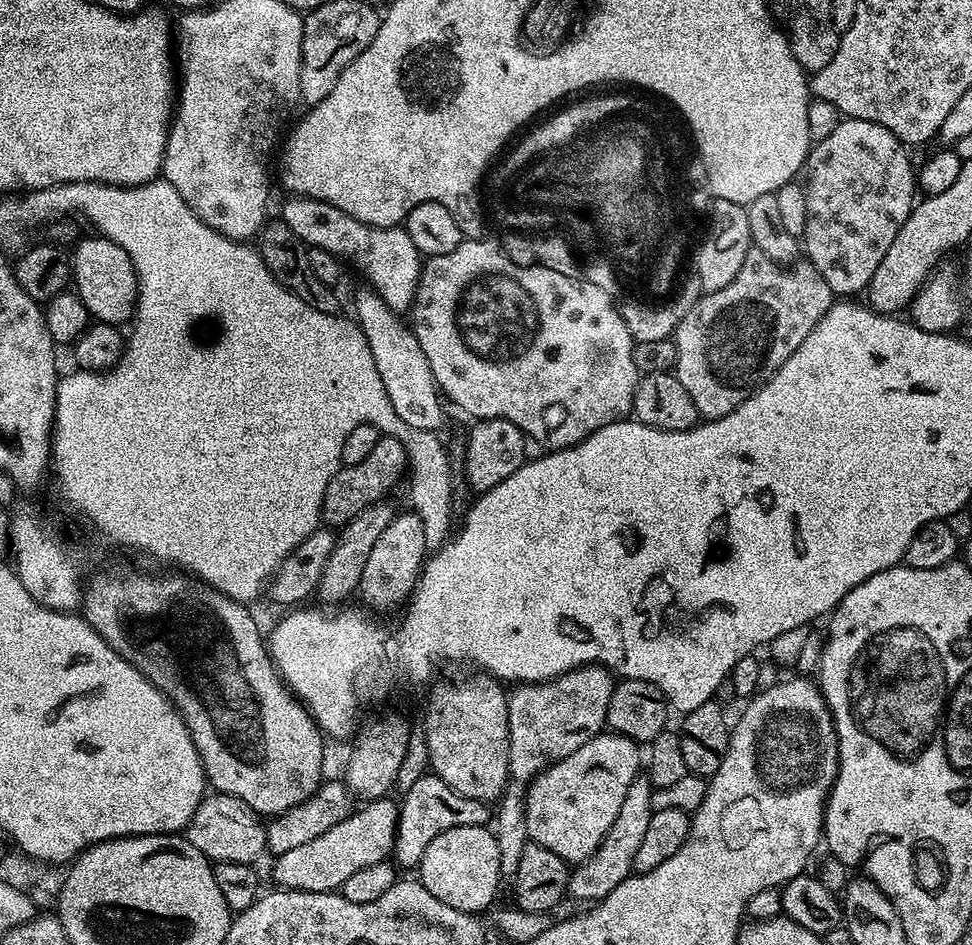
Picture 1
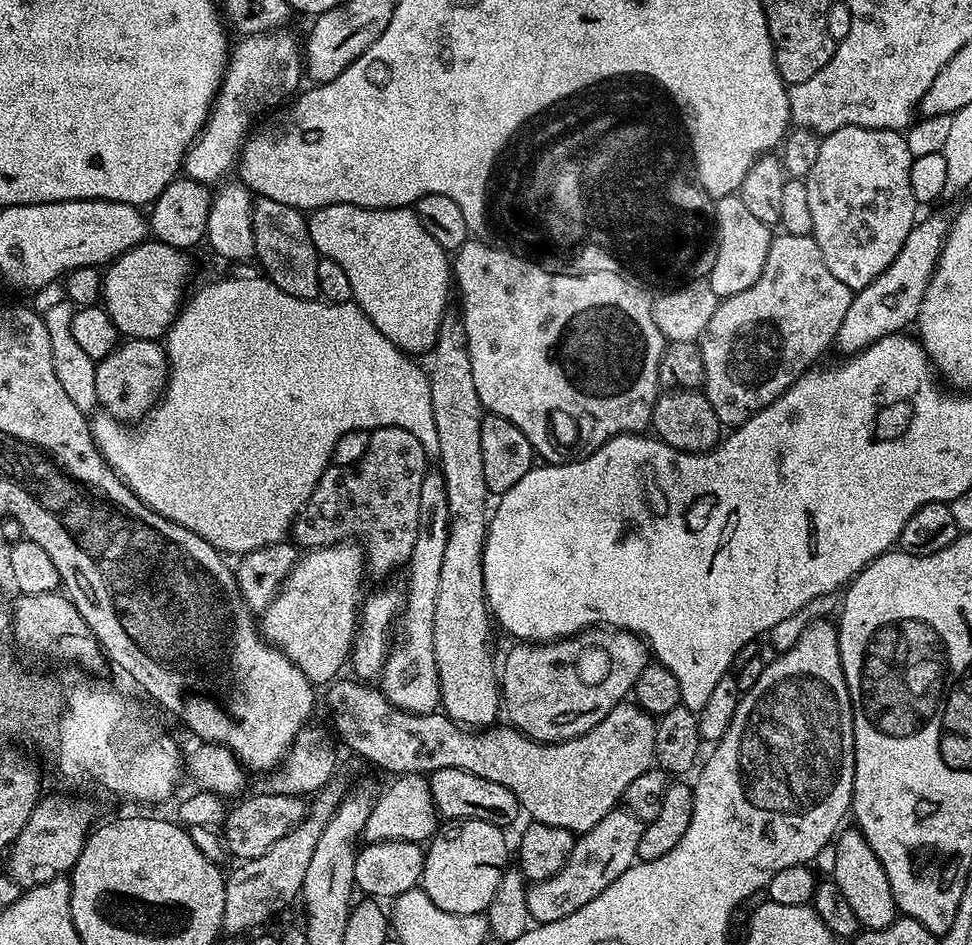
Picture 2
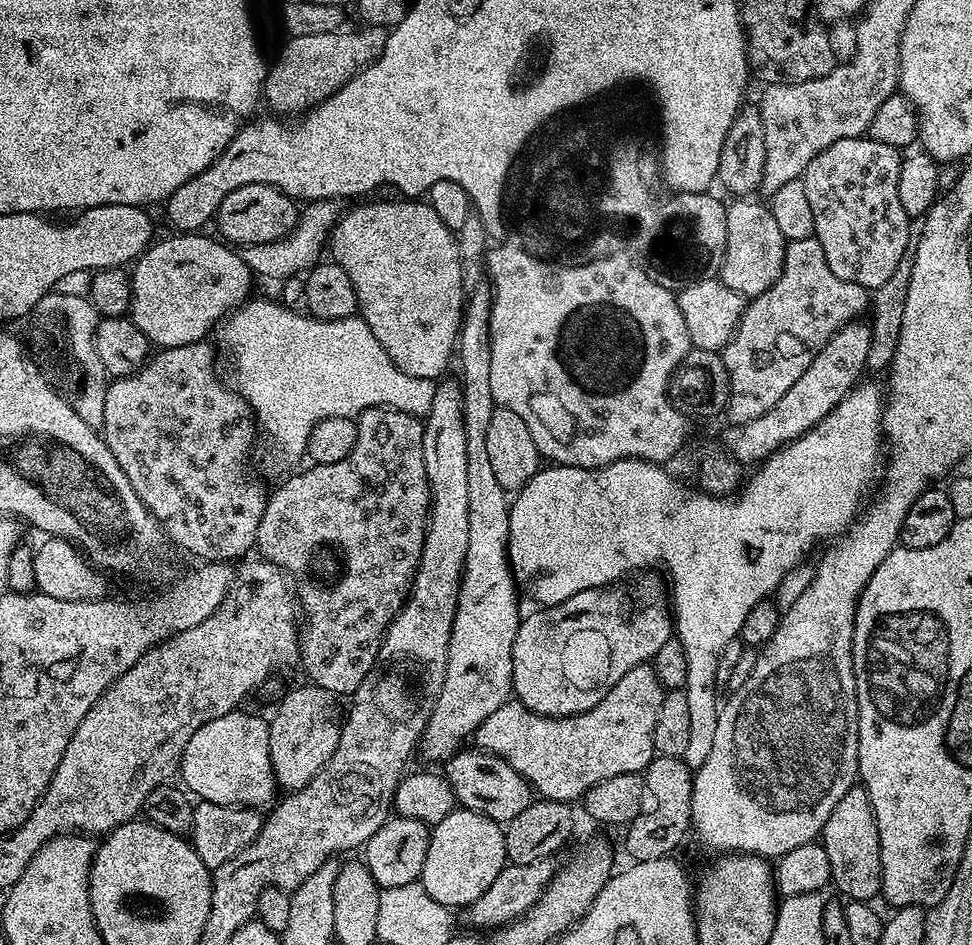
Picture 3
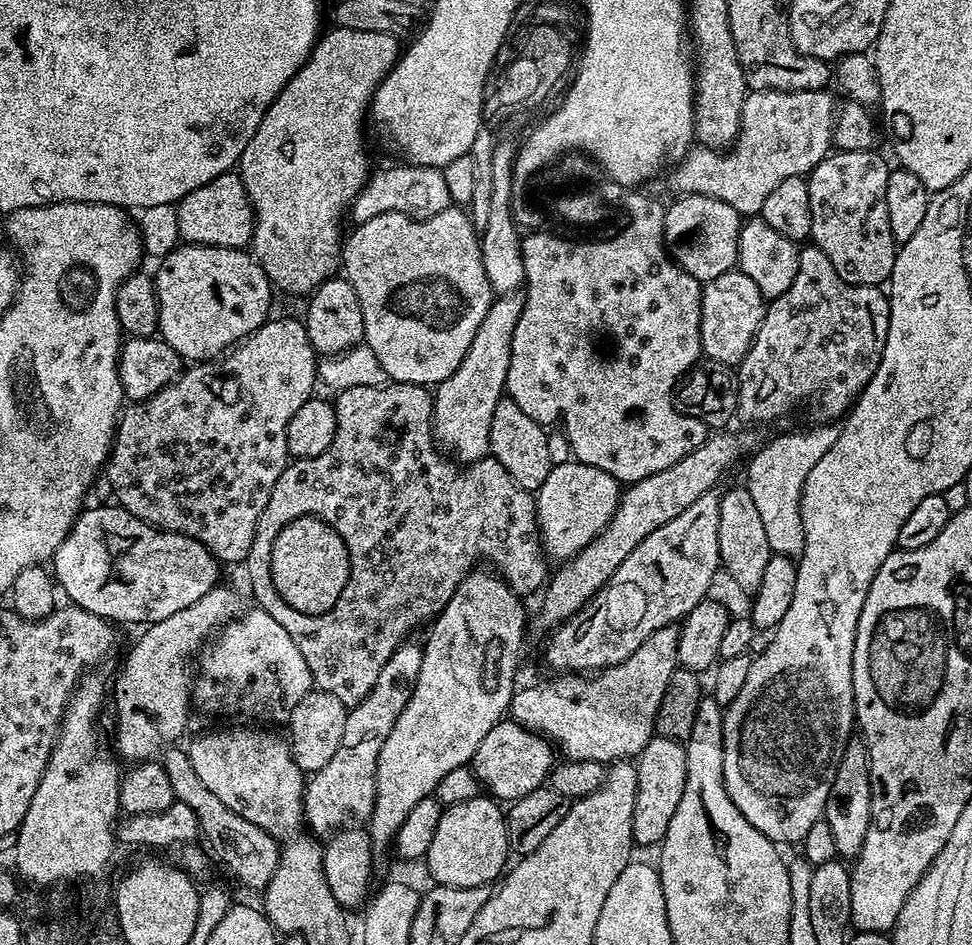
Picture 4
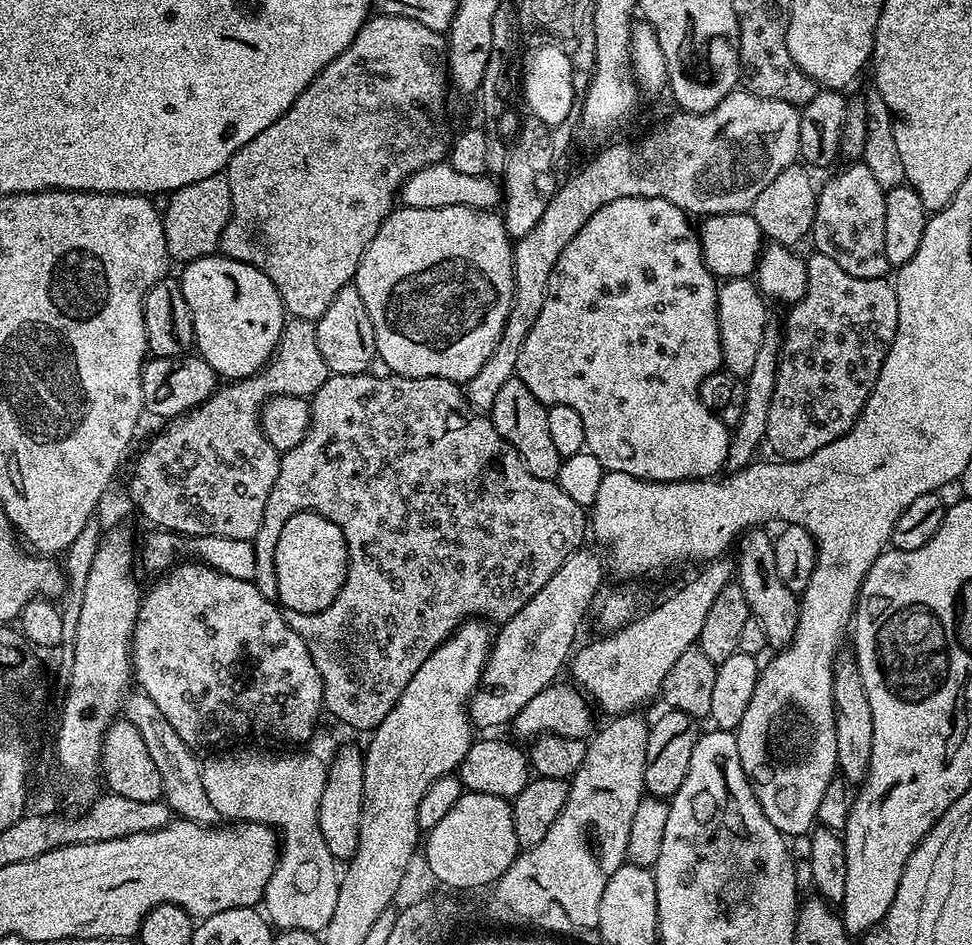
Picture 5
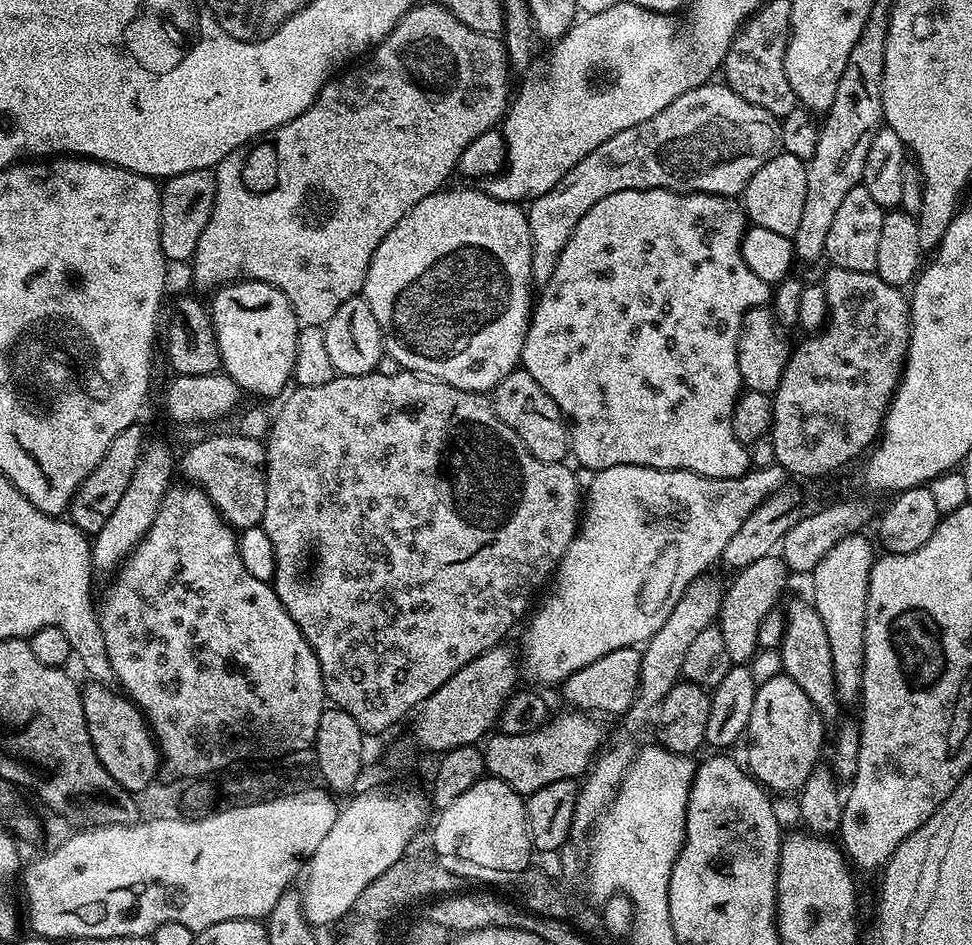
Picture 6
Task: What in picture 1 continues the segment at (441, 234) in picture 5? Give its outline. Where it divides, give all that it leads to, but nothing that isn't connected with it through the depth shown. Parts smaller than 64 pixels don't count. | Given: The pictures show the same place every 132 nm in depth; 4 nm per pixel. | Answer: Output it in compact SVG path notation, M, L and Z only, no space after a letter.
M295 194L287 197L288 201L284 204L284 209L278 212L279 219L284 221L294 234L308 248L321 248L330 254L339 256L341 261L353 264L362 275L365 276L367 287L373 292L377 292L390 306L390 310L401 314L407 313L411 309L416 299L416 287L420 281L420 270L422 267L422 257L414 242L410 242L410 234L402 226L395 228L375 228L369 224L363 224L354 219L350 214L338 210L338 206L330 206L324 200L315 200L309 196L297 196Z

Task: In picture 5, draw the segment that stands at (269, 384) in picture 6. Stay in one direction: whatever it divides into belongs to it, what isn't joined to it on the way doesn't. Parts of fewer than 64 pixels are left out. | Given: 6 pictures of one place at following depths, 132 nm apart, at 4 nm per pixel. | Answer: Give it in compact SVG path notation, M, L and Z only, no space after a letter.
M223 254L189 260L183 268L184 273L179 273L178 279L182 298L186 298L186 306L190 306L196 335L195 351L216 371L217 377L233 381L253 376L271 358L286 323L286 309L274 282L270 282L270 278L262 274L262 270Z

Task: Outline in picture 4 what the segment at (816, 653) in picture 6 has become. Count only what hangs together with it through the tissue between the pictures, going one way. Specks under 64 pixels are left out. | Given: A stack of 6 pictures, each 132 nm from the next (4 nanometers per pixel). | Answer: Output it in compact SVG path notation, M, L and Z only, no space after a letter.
M744 486L732 488L721 495L718 510L718 550L723 571L728 571L729 578L742 591L755 594L773 551L769 539L766 538L761 515L758 514L757 507Z

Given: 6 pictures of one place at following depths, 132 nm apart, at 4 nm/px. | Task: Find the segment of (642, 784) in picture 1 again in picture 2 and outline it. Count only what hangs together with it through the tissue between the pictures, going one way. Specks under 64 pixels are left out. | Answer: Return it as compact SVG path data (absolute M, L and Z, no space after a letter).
M613 810L598 822L598 826L579 833L574 850L570 850L570 858L566 858L566 866L562 866L558 874L537 880L527 889L526 906L531 919L536 924L558 922L558 918L566 918L566 914L582 910L590 898L598 898L610 882L622 878L622 874L637 863L638 842L642 842L644 826L645 821L639 820L634 813Z

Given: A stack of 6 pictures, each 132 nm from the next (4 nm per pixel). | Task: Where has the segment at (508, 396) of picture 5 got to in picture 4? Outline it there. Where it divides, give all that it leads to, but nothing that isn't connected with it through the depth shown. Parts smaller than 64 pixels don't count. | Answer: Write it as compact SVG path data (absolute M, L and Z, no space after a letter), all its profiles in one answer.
M502 398L498 406L494 406L494 418L490 418L490 442L488 450L491 459L502 462L506 466L506 474L518 482L530 493L537 493L546 482L550 474L554 457L552 457L552 448L548 445L548 436L545 425L539 424L530 414L526 414L518 406L518 402Z

